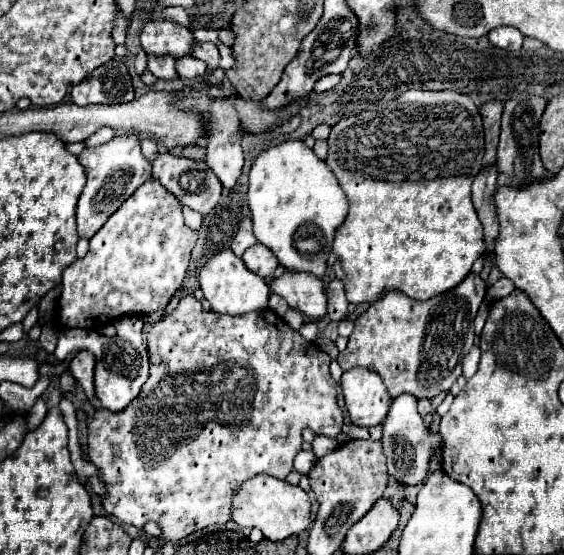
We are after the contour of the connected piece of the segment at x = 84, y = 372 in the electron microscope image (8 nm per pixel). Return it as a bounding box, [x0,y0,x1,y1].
[71,351,101,409]

